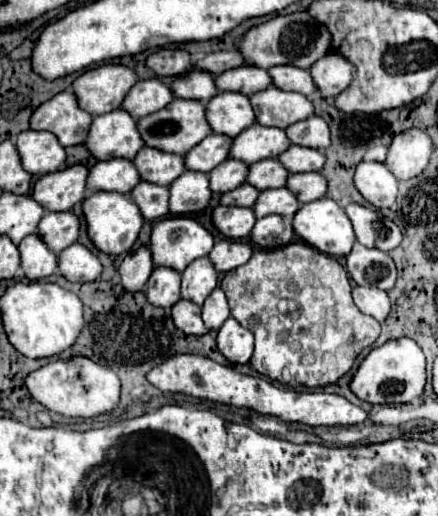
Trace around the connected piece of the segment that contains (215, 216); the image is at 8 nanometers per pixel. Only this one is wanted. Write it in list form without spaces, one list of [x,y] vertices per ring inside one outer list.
[[[217,206],[211,214],[213,226],[231,240],[245,240],[255,226],[255,214],[251,208],[237,206]]]

